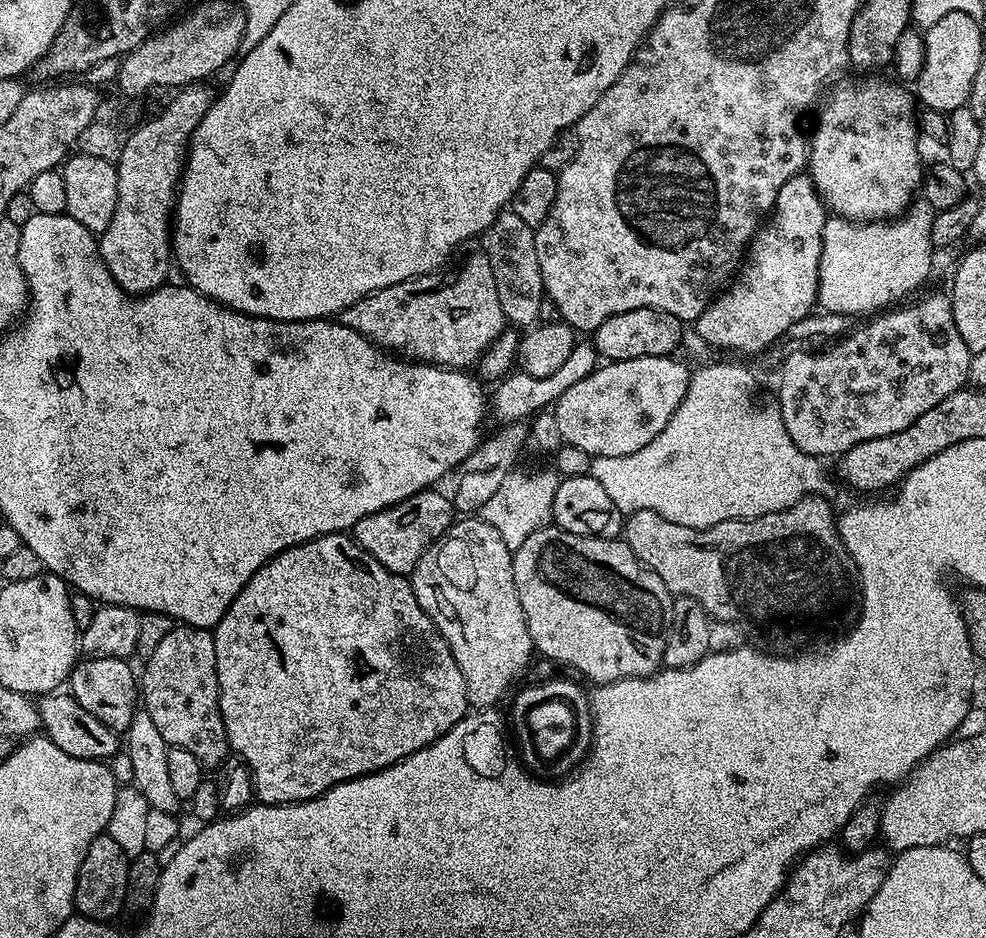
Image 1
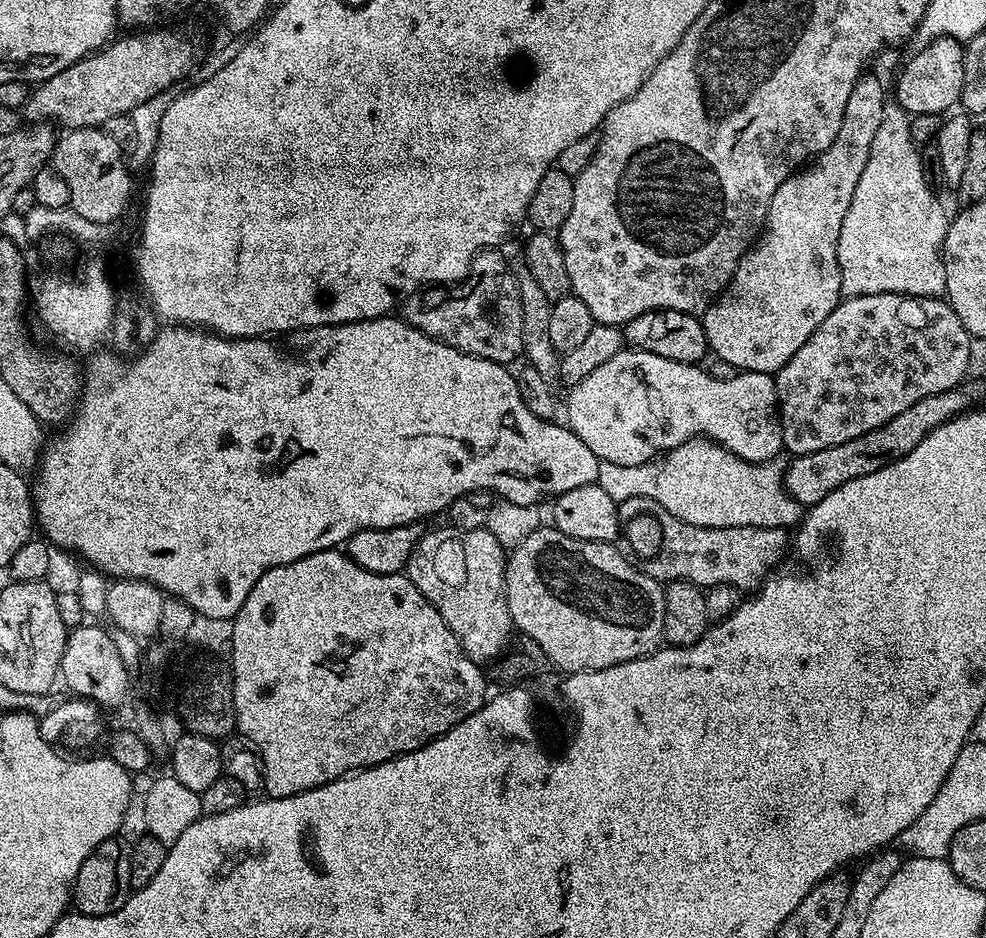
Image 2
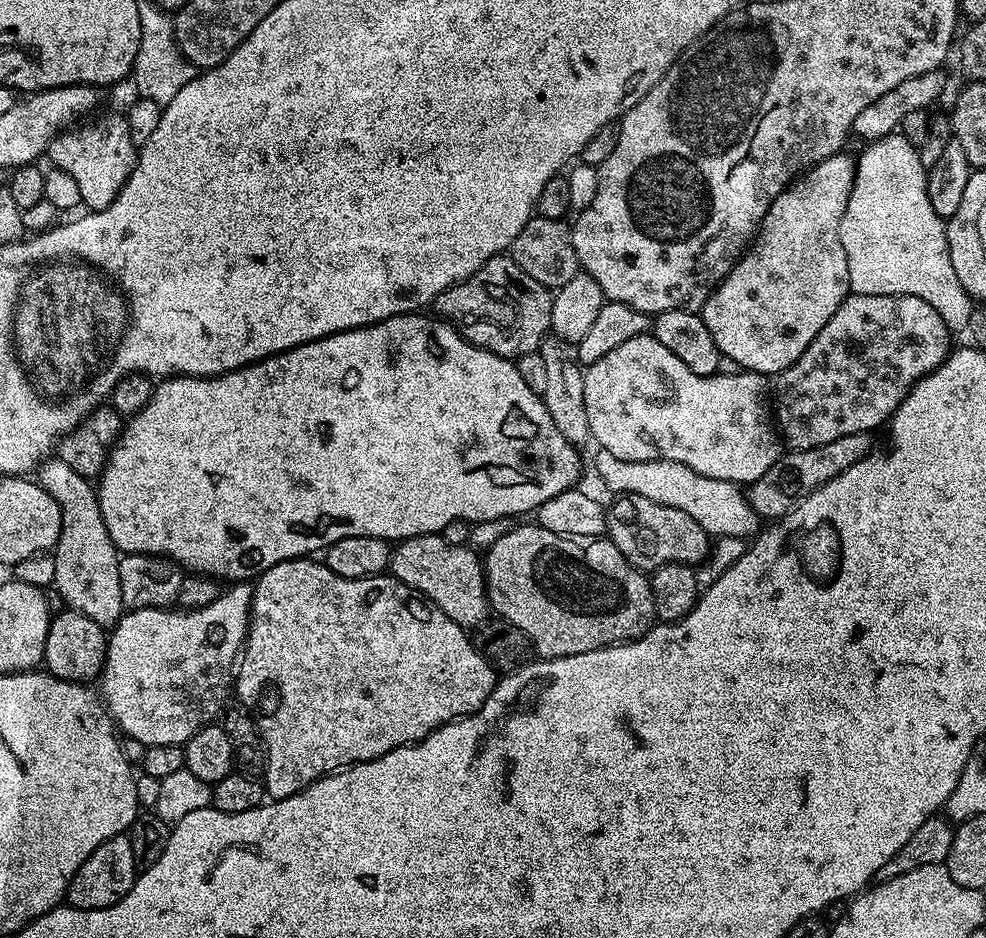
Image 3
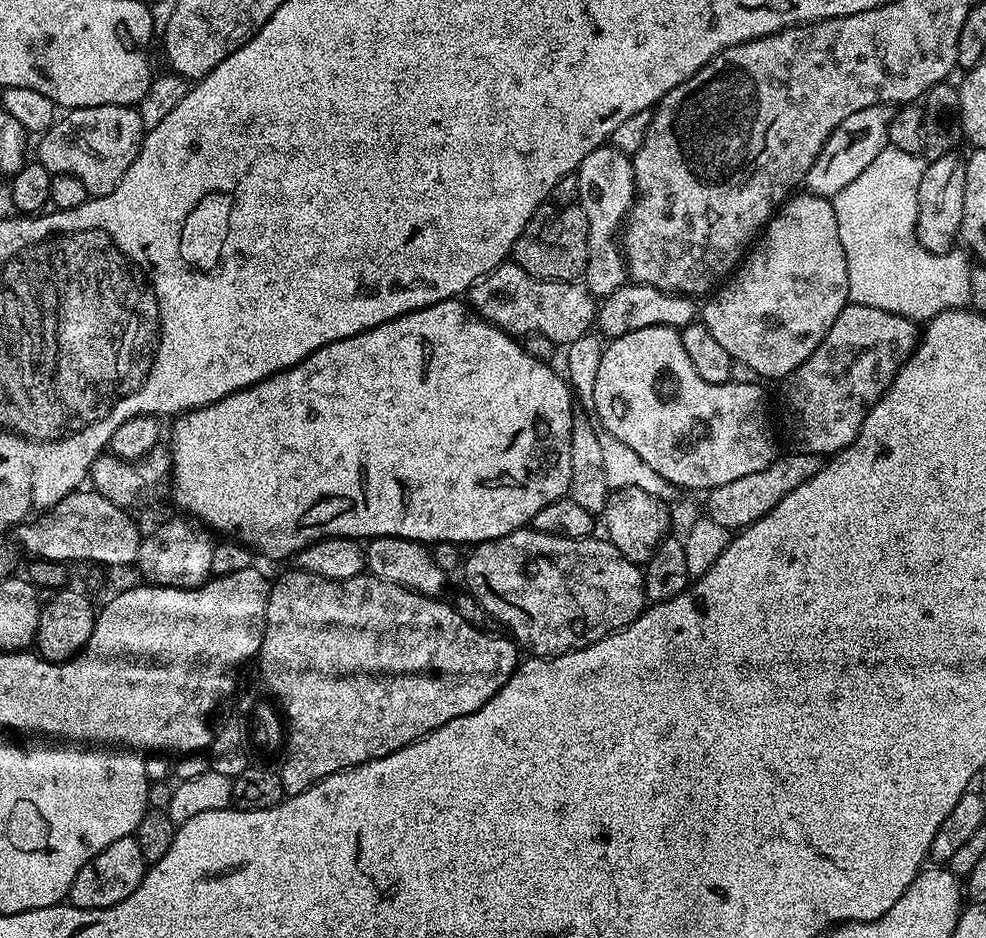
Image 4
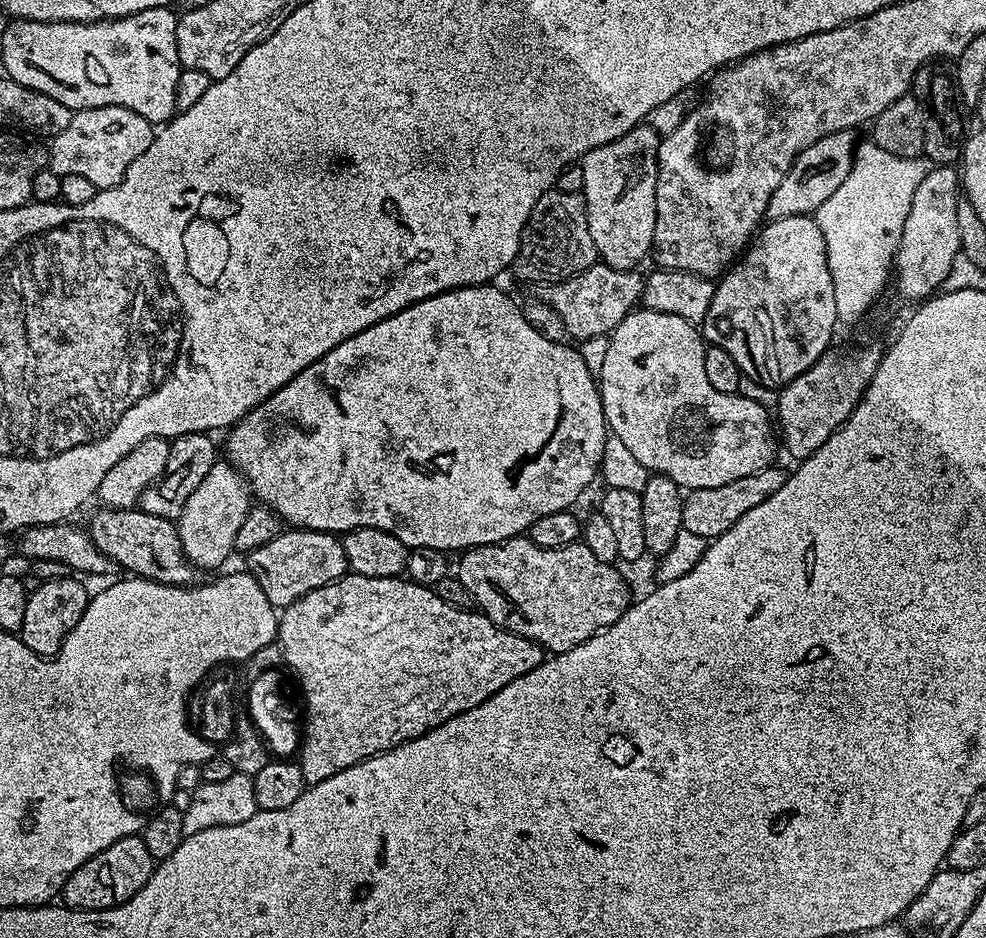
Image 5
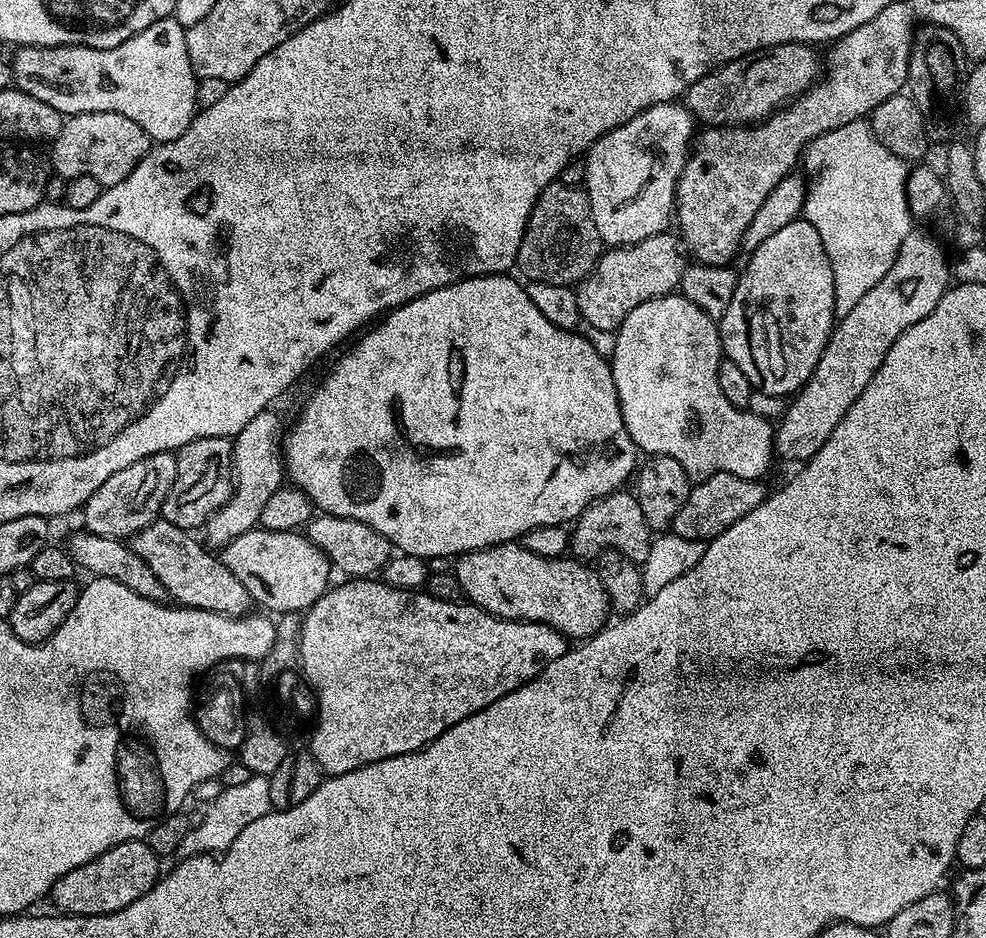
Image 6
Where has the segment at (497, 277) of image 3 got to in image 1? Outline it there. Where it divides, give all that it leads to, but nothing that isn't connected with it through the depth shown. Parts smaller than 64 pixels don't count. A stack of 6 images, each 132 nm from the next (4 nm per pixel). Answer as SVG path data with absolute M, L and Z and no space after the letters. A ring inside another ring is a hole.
M476 238L461 244L447 266L428 272L425 276L416 276L413 280L398 282L394 286L372 292L366 298L354 302L354 306L345 312L339 313L338 320L405 360L457 370L471 369L471 364L473 367L485 350L506 330L502 302L498 302L498 286L494 286L494 270L490 270L490 258L486 258L480 249L480 241Z

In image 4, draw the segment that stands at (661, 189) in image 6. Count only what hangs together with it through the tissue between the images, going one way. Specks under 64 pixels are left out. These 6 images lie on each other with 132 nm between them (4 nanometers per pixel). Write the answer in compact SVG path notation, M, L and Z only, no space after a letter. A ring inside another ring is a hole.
M601 146L585 156L579 166L578 175L578 206L588 219L588 261L584 267L582 283L593 296L603 298L614 294L614 290L618 290L629 279L625 257L615 240L619 224L625 223L624 215L634 208L636 174L632 171L631 159L625 153L611 146Z

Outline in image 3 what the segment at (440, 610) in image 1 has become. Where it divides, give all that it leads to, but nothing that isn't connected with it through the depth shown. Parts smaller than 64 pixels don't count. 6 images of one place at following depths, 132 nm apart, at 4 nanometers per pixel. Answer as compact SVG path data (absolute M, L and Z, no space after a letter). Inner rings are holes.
M440 534L401 540L391 549L390 572L415 592L427 596L465 630L475 629L489 619L484 566L481 557L471 547L446 542Z

